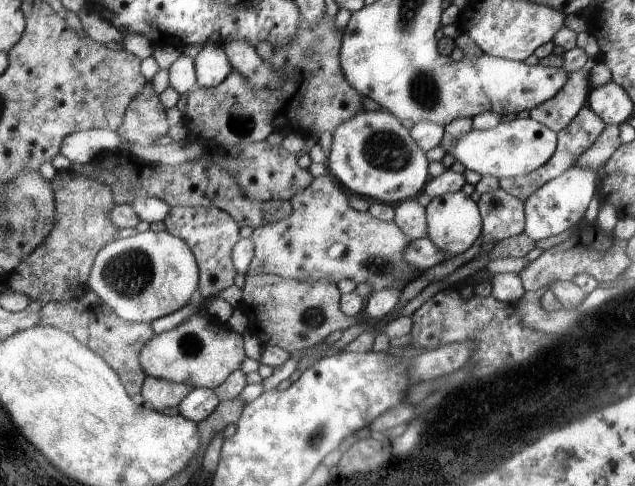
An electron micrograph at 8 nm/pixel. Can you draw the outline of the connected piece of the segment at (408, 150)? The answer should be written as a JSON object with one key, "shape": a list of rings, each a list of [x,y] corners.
{"shape":[[[365,110],[353,115],[352,118],[340,123],[331,133],[331,148],[327,155],[327,163],[330,175],[336,177],[336,181],[348,194],[366,197],[370,201],[396,204],[405,199],[416,197],[416,193],[425,187],[428,179],[426,171],[426,157],[424,152],[414,143],[408,135],[408,129],[402,127],[390,112],[379,110]]]}

